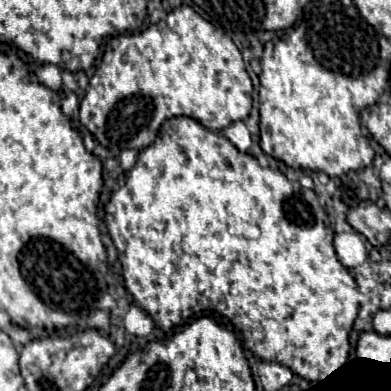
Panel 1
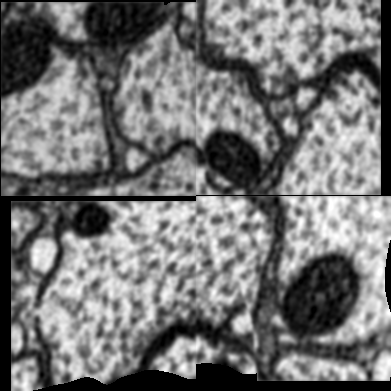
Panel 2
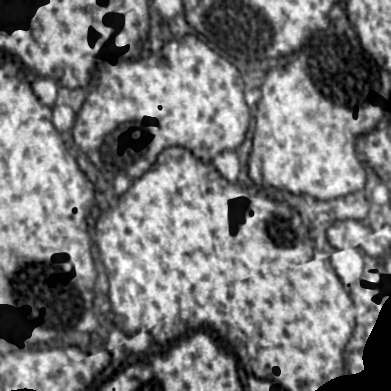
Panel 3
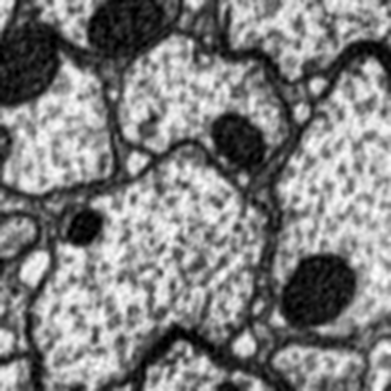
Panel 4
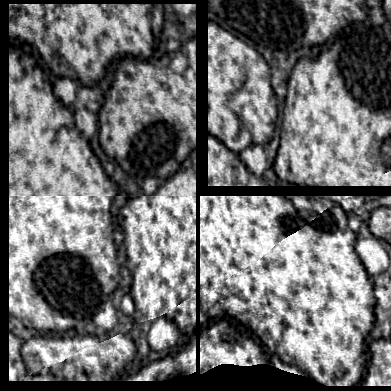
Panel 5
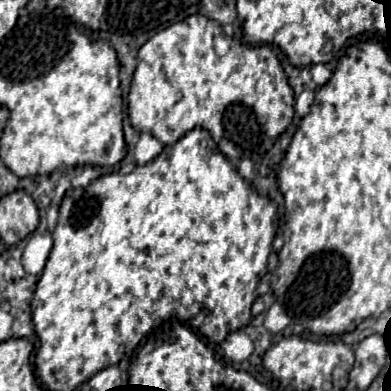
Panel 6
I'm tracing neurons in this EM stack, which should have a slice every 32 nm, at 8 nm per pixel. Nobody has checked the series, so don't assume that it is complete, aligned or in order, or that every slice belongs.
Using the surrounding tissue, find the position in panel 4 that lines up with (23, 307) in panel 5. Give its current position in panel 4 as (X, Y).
(362, 314)

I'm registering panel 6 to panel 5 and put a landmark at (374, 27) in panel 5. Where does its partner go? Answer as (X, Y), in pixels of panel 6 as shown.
(37, 15)

